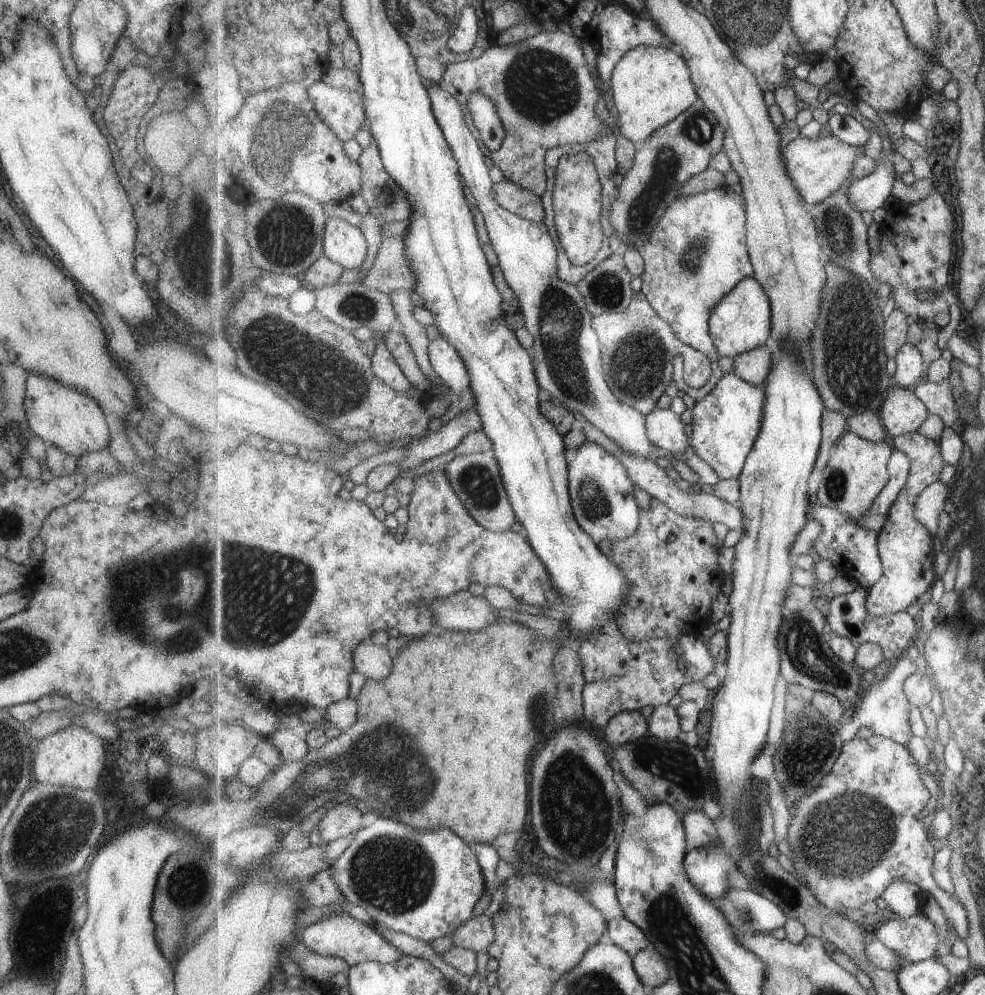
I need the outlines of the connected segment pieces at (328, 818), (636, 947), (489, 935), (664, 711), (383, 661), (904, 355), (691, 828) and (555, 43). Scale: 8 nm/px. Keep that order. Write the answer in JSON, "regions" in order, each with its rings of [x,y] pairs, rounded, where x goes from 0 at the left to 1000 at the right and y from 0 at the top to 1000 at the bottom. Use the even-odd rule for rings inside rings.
{"regions":[[[[357,807],[344,808],[344,810],[333,808],[331,810],[331,818],[322,827],[326,846],[333,847],[342,842],[354,840],[358,836],[362,837],[368,833],[368,814]]],[[[634,920],[617,926],[617,939],[620,947],[636,955],[643,963],[653,954],[661,952],[653,934]]],[[[490,917],[478,926],[468,930],[459,939],[460,951],[482,957],[495,957],[495,953],[504,946],[502,922]]],[[[669,709],[663,712],[658,723],[657,736],[660,741],[674,745],[684,745],[692,735],[692,724],[688,713],[680,709]]],[[[372,641],[359,653],[359,666],[362,673],[374,682],[389,683],[399,673],[399,659],[393,649],[398,647],[383,648]]],[[[919,345],[909,360],[910,372],[907,377],[908,386],[915,389],[929,390],[940,381],[941,368],[932,347]]],[[[699,815],[695,818],[693,825],[699,857],[704,853],[726,849],[730,845],[730,836],[728,836],[726,826],[714,815]]],[[[551,28],[548,33],[524,43],[516,45],[498,43],[493,51],[483,59],[454,64],[454,70],[445,85],[448,90],[460,93],[464,103],[470,107],[476,129],[486,140],[488,151],[499,161],[501,165],[513,175],[514,179],[550,198],[556,190],[554,158],[557,151],[575,145],[599,144],[620,131],[618,125],[610,121],[604,113],[604,107],[610,94],[600,74],[601,60],[601,54],[590,48],[590,43],[586,38],[577,36],[574,32],[557,31]],[[484,88],[502,101],[514,131],[511,145],[504,152],[499,152],[487,141],[487,131],[484,129],[477,109],[474,108],[477,94]]]]}

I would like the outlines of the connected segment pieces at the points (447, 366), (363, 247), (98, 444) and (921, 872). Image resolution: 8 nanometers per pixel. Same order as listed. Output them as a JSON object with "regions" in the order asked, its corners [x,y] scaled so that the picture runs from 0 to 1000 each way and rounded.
{"regions":[[[[447,338],[437,344],[435,351],[441,373],[463,398],[477,390],[478,381],[472,361],[457,344]]],[[[343,217],[335,219],[329,237],[329,257],[343,263],[351,270],[362,269],[373,259],[373,239],[364,228]]],[[[27,376],[23,406],[31,436],[42,440],[47,448],[54,447],[78,460],[109,449],[112,435],[101,407],[78,391],[64,388],[40,376]]],[[[886,738],[881,743],[873,743],[868,740],[864,745],[857,747],[856,756],[852,759],[849,769],[846,774],[836,783],[834,790],[830,790],[827,794],[824,794],[819,800],[815,799],[808,804],[808,807],[803,807],[801,813],[804,818],[805,826],[800,830],[799,845],[803,852],[803,861],[806,874],[812,879],[812,882],[820,887],[823,896],[847,918],[856,919],[861,915],[872,916],[872,913],[876,913],[880,907],[884,905],[890,905],[894,903],[897,896],[906,889],[907,885],[919,885],[922,887],[929,887],[935,890],[937,894],[943,894],[951,901],[953,910],[956,911],[960,922],[964,925],[964,931],[968,934],[971,942],[976,945],[984,943],[984,925],[982,925],[982,915],[978,913],[978,910],[972,907],[965,898],[961,898],[959,894],[955,894],[951,890],[951,886],[947,884],[947,862],[949,862],[949,852],[945,849],[946,843],[943,836],[943,832],[939,831],[939,821],[941,808],[944,808],[943,804],[947,804],[946,796],[944,792],[938,787],[935,780],[935,774],[931,769],[931,764],[927,762],[927,758],[923,756],[918,748],[909,746],[908,744],[898,742]]]]}

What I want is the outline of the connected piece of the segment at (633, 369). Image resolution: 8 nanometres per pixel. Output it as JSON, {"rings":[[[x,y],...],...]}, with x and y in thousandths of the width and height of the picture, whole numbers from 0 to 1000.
{"rings":[[[644,294],[642,306],[629,315],[613,317],[603,317],[601,325],[609,338],[611,363],[613,364],[614,380],[621,393],[630,401],[630,404],[641,407],[650,412],[654,417],[658,417],[665,412],[669,400],[675,396],[677,388],[684,382],[684,372],[686,371],[686,360],[693,352],[699,352],[697,347],[687,338],[683,329],[661,308],[655,294]]]}

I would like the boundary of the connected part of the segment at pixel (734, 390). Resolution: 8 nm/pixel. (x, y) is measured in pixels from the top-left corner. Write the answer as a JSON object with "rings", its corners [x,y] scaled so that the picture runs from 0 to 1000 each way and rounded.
{"rings":[[[746,373],[735,375],[730,387],[715,401],[709,403],[703,414],[704,436],[701,440],[702,449],[706,449],[708,456],[715,460],[731,478],[732,481],[748,480],[753,475],[760,456],[768,447],[776,428],[776,412],[778,411],[779,388],[771,388],[752,380]]]}

